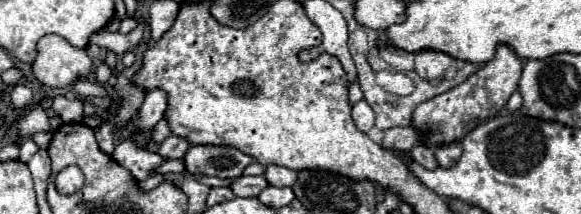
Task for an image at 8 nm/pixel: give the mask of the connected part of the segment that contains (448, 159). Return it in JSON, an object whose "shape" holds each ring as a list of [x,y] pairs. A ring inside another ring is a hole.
{"shape":[[[453,142],[453,144],[447,144],[447,146],[439,146],[435,150],[435,156],[437,156],[437,162],[441,168],[453,168],[455,162],[461,158],[463,154],[463,148],[459,142]]]}

